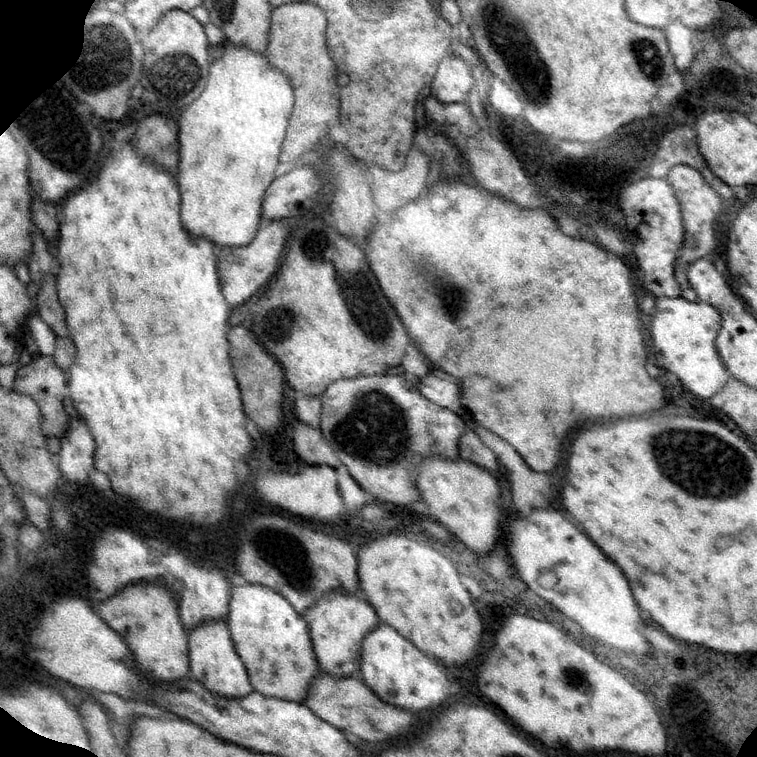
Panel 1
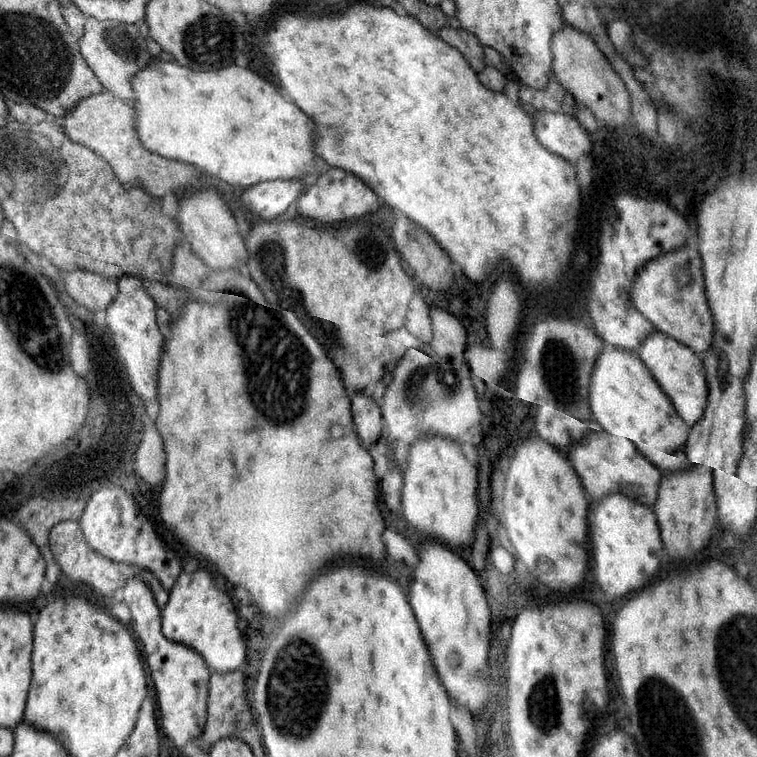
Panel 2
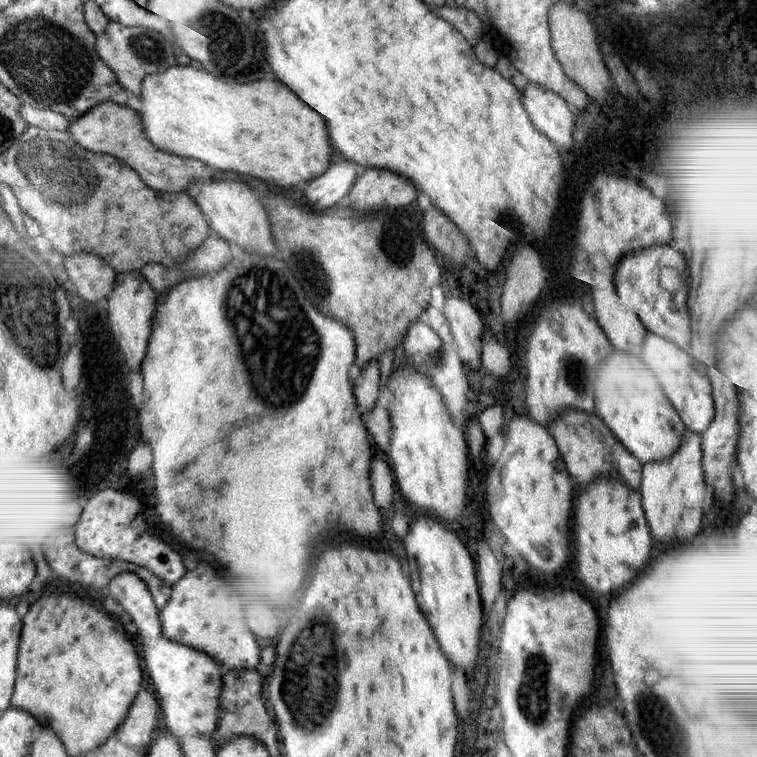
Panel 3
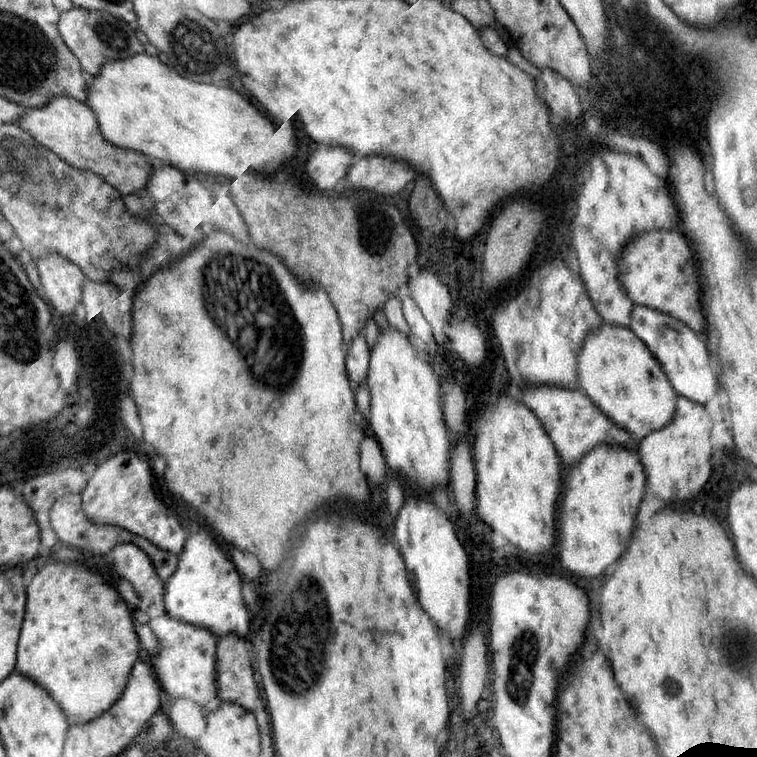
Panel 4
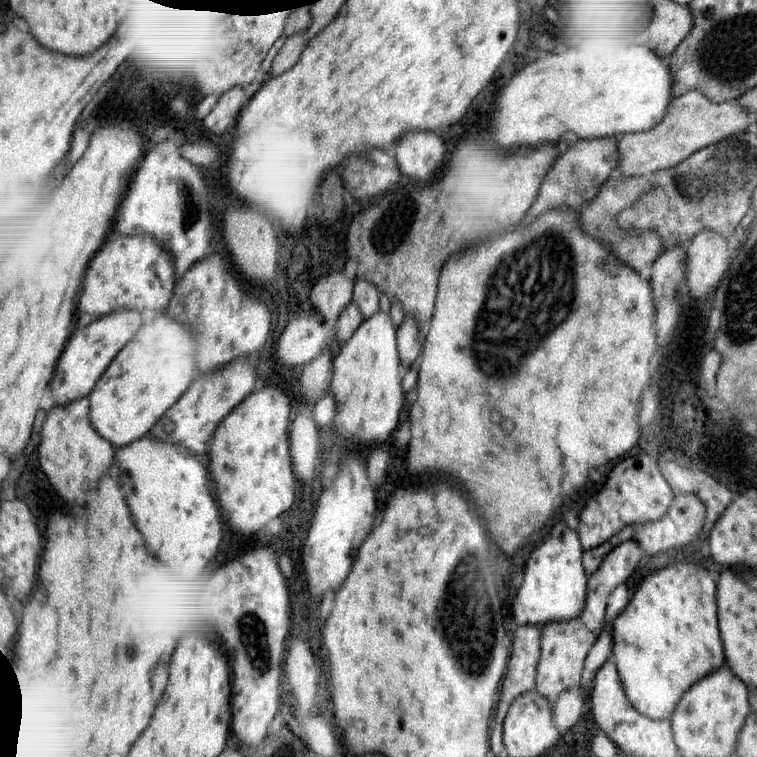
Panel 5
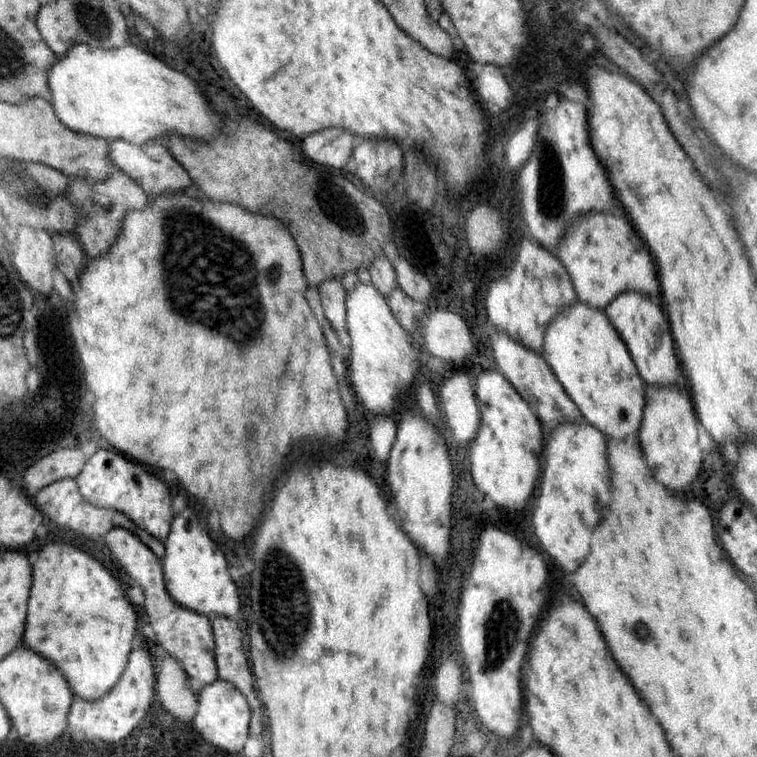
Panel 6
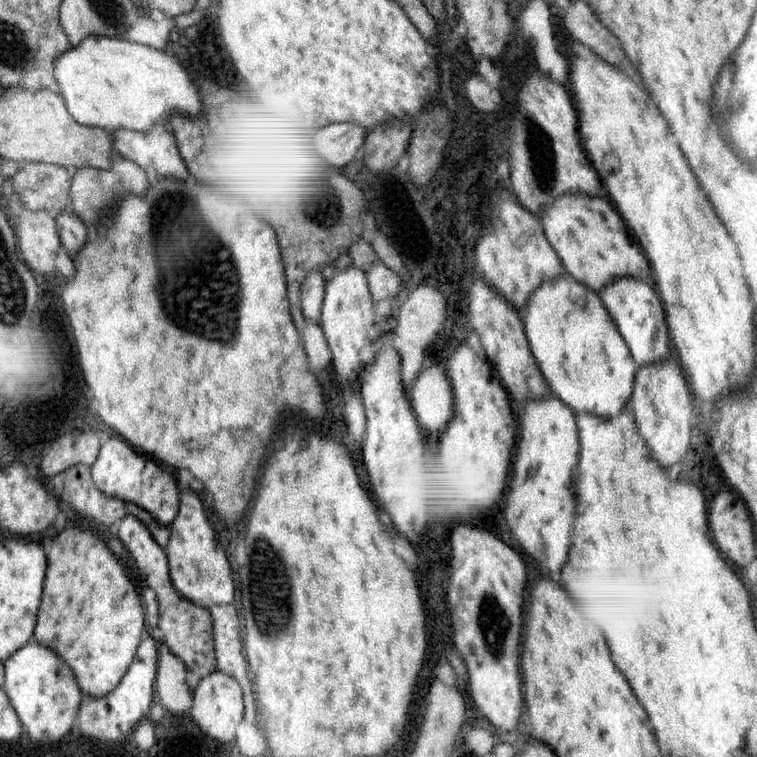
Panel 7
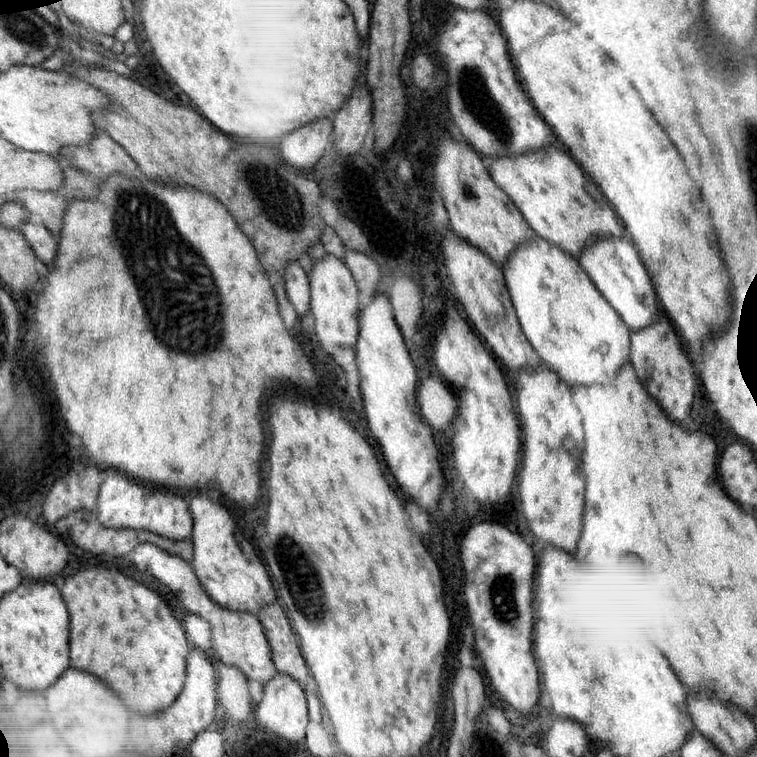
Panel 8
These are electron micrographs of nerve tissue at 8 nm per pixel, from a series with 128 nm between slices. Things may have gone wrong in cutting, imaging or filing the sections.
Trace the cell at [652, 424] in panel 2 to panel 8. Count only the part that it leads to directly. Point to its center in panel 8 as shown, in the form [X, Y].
[568, 322]

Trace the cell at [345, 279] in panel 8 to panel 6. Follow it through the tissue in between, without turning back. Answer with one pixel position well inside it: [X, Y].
[384, 359]

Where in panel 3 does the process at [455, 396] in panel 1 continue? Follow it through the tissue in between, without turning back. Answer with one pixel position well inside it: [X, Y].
[366, 387]

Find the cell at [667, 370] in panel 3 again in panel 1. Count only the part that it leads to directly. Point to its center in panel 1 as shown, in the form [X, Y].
[214, 664]

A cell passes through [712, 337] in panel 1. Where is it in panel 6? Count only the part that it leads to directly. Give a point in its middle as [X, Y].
[197, 576]

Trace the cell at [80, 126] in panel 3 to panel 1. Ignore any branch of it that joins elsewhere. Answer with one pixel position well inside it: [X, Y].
[297, 47]

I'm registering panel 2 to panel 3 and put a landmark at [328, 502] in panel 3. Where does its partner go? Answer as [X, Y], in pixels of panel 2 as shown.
[330, 508]

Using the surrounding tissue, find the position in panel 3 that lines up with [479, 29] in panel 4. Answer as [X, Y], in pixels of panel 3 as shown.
[459, 30]

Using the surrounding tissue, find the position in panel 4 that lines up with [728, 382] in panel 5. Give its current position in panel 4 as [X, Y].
[39, 375]

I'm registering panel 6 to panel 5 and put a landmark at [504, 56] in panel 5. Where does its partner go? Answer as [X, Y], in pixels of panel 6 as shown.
[238, 79]

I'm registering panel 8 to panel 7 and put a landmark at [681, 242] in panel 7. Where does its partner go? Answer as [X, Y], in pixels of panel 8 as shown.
[663, 208]

